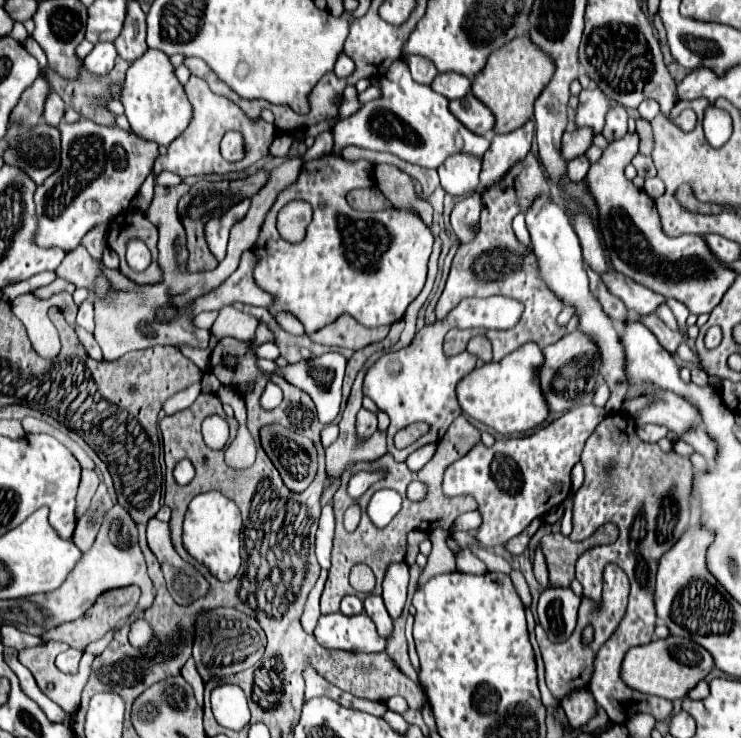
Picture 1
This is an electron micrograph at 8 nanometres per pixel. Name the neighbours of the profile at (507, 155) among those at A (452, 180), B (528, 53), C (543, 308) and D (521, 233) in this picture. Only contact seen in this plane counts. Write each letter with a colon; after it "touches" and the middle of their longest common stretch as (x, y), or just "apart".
A: touches (479, 174)
B: touches (514, 129)
C: touches (506, 170)
D: apart

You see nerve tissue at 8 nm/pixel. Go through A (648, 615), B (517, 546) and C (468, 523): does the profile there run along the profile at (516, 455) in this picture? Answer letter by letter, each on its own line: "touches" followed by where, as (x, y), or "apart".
A: touches (589, 436)
B: touches (524, 529)
C: touches (480, 517)

